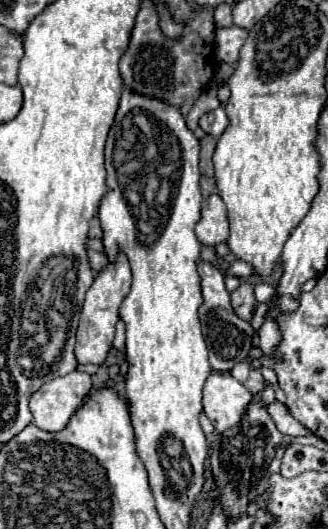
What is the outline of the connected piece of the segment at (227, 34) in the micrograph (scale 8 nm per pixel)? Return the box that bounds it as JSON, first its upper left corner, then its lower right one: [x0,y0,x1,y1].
[214,27,248,63]

